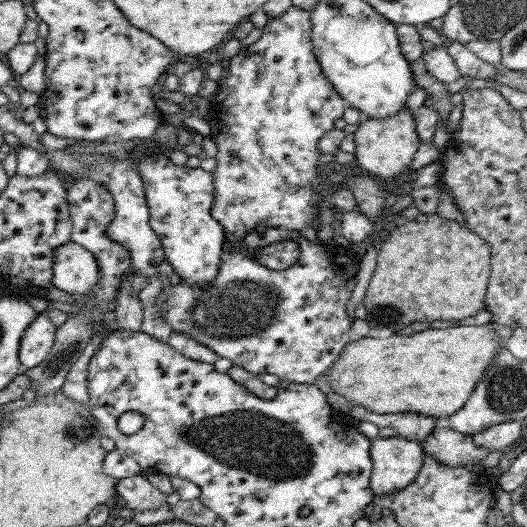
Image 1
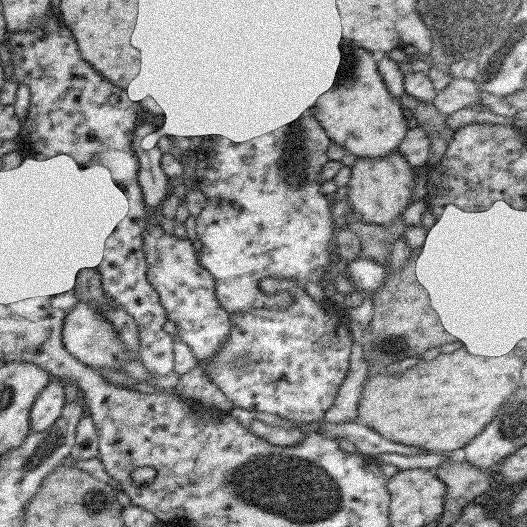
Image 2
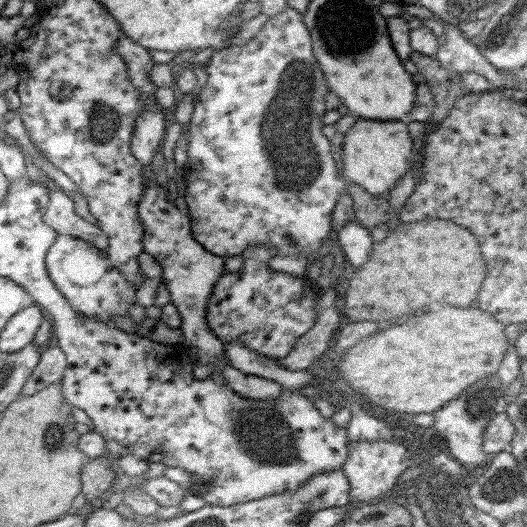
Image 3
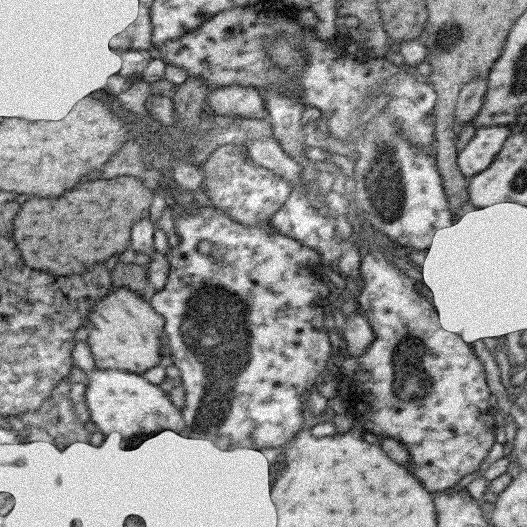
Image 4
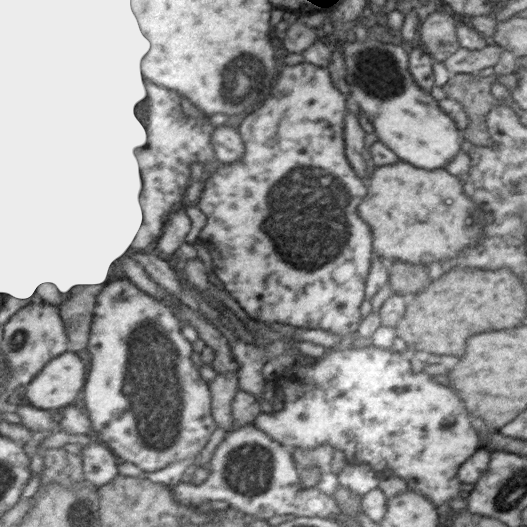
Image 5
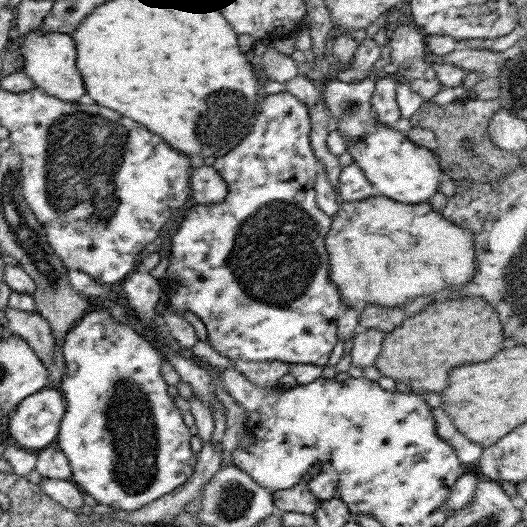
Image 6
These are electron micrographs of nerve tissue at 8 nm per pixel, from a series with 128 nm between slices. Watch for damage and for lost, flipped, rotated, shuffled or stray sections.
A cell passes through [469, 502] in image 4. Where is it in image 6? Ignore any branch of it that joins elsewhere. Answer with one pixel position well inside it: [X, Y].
[49, 57]

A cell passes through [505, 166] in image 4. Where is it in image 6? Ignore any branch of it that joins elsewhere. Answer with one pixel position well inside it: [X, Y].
[14, 371]

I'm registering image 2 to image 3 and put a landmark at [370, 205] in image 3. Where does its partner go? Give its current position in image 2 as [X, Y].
[386, 249]

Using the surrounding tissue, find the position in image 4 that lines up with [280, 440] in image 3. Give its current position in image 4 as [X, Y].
[218, 55]

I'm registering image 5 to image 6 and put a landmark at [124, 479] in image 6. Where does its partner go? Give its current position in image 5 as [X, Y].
[150, 444]

